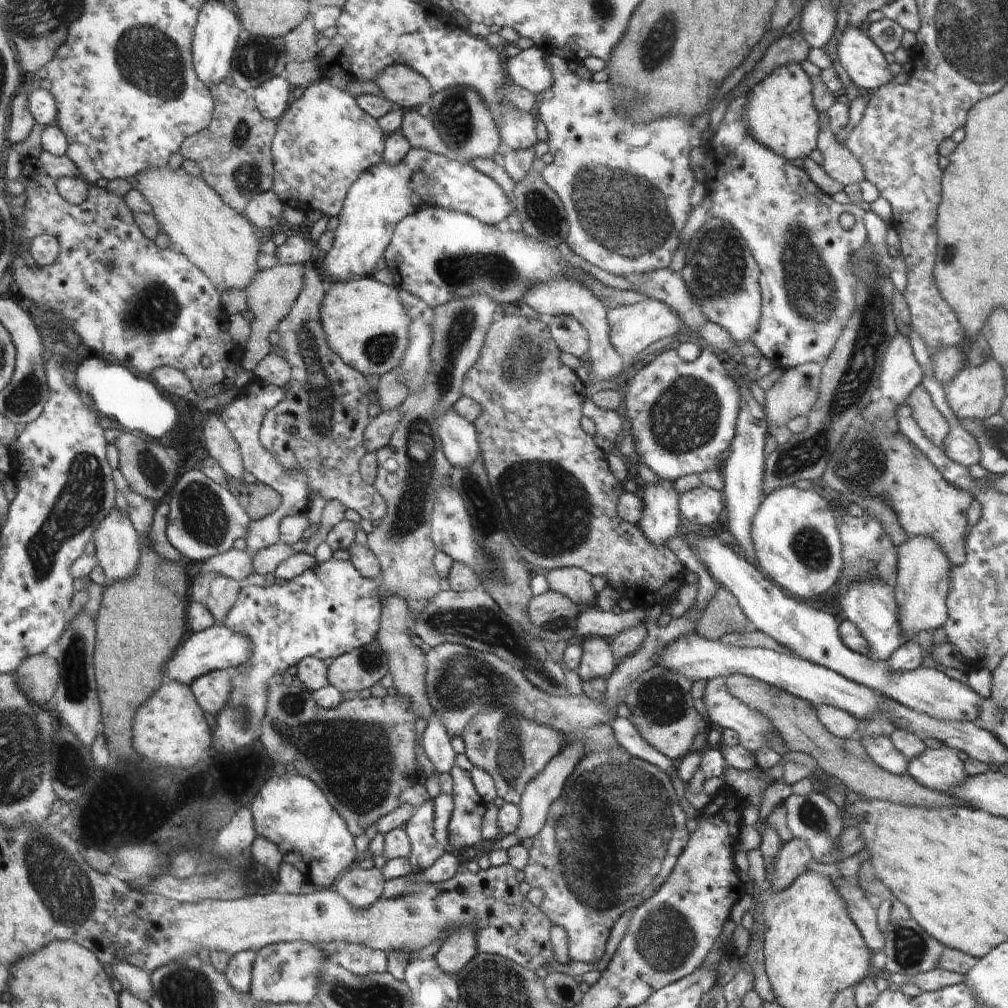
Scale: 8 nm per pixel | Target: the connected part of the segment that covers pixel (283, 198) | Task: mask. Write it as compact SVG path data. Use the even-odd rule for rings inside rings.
M322 80L305 87L302 96L293 99L291 108L278 119L277 126L272 144L275 165L272 190L283 205L306 214L311 210L321 210L327 217L339 216L352 183L364 170L383 161L384 134L378 121L359 106L352 94Z

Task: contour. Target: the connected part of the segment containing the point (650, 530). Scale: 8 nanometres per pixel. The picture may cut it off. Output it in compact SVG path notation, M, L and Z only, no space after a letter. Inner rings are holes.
M660 480L657 483L649 483L642 490L643 511L638 527L643 535L656 546L667 546L667 540L670 540L672 536L677 536L681 517L679 513L679 492L673 484L672 481Z

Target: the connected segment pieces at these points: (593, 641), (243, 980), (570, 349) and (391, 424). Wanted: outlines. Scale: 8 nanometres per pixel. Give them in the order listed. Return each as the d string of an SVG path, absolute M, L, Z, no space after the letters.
M586 637L583 640L577 640L577 642L582 649L578 672L580 679L602 677L607 680L617 665L610 640L602 637Z
M246 949L231 956L225 975L229 983L241 993L247 993L253 984L253 969L258 951Z
M564 315L541 316L551 329L552 338L559 343L560 350L572 356L584 356L588 350L586 329L575 318Z
M399 409L382 411L372 417L364 433L364 446L367 446L369 453L375 453L390 442L401 418L402 415Z

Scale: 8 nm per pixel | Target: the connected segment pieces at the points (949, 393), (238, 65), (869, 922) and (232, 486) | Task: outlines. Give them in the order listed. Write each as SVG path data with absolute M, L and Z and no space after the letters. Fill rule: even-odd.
M992 356L981 365L968 364L957 375L956 378L944 387L946 401L958 419L979 418L984 420L999 412L1004 393L1004 386L1007 384L1005 372L1000 363Z
M244 31L240 33L239 44L228 74L235 89L250 94L263 82L283 75L285 66L294 60L297 60L297 57L288 54L283 37L263 37Z
M830 876L840 898L846 903L848 914L855 921L862 938L870 951L880 951L885 945L885 938L878 929L874 903L868 898L856 883L851 883L842 877Z
M228 478L228 490L238 499L251 520L273 513L281 505L281 494L261 482L248 483L244 479Z

